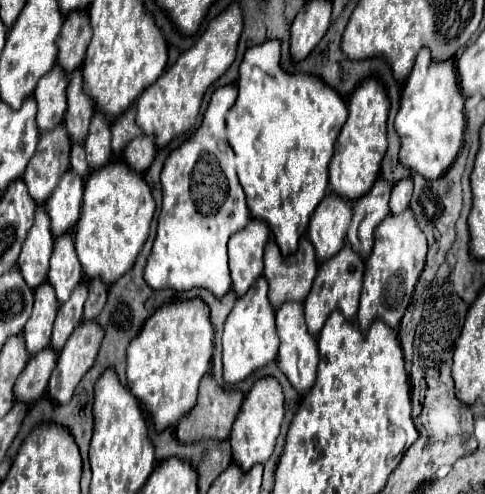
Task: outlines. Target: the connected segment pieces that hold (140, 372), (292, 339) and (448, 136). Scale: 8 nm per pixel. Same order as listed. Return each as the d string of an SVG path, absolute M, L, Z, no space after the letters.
M201 300L187 302L171 302L161 306L139 330L139 334L127 346L127 382L133 396L145 406L149 412L155 430L175 428L181 416L187 416L197 404L199 382L211 368L213 356L213 324L209 320L209 308Z
M285 302L285 306L281 306L277 310L277 334L281 338L281 346L279 346L279 368L281 372L287 376L287 380L291 382L291 386L299 392L305 394L313 388L315 384L315 374L317 374L317 362L319 362L319 354L317 354L317 340L307 332L307 324L305 324L305 312L303 312L303 304L301 302Z
M419 50L411 76L401 92L401 108L395 118L395 130L401 140L399 162L421 174L425 180L435 180L455 160L465 134L465 98L461 94L453 62L433 62L429 50Z

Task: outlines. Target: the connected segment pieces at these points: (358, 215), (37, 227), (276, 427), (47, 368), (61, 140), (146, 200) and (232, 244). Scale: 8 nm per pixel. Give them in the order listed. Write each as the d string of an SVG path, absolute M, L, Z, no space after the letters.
M379 178L373 188L353 204L353 222L347 232L347 242L357 254L361 254L363 260L367 260L371 254L375 228L391 214L387 206L389 194L391 184Z
M39 206L35 214L35 224L27 234L19 256L19 270L31 288L37 288L47 280L51 252L53 234L49 234L49 216L45 214L45 208Z
M261 378L253 384L251 392L247 394L243 406L241 406L241 412L233 424L233 430L231 430L231 436L229 436L229 444L231 444L231 456L233 456L233 462L237 466L241 466L241 470L249 472L253 468L253 464L261 462L265 464L273 450L275 450L275 442L277 442L277 436L279 436L279 430L281 430L281 422L283 422L283 392L281 392L281 386L275 378Z
M45 348L41 350L41 354L31 356L15 382L13 388L15 400L25 404L37 402L47 390L47 382L51 372L55 370L55 364L57 364L57 352L51 348Z
M63 124L47 134L41 134L35 156L29 160L23 174L23 182L37 204L43 204L45 198L49 198L61 176L69 170L69 154L71 140Z
M111 162L109 166L97 170L97 174L89 174L85 182L81 218L75 226L75 248L85 278L101 278L103 284L113 284L129 272L149 236L153 212L155 200L147 182L123 162Z
M249 220L241 232L229 238L229 266L233 290L243 296L249 286L263 274L263 248L269 240L269 226L265 222Z

